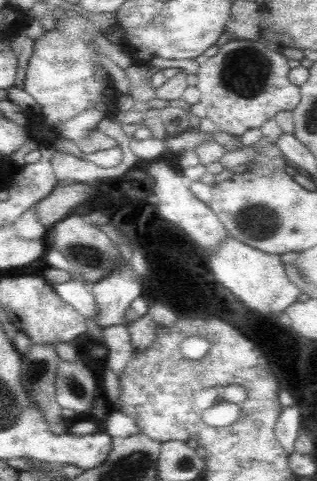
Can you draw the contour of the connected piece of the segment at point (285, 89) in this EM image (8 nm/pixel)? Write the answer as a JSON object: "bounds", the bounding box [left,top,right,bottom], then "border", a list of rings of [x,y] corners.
{"bounds":[197,40,301,137],"border":[[[247,40],[229,41],[219,47],[217,55],[209,57],[197,74],[200,103],[206,108],[206,117],[235,137],[247,129],[261,128],[279,111],[295,110],[301,100],[299,86],[288,79],[290,68],[287,57],[267,49],[264,43]]]}

